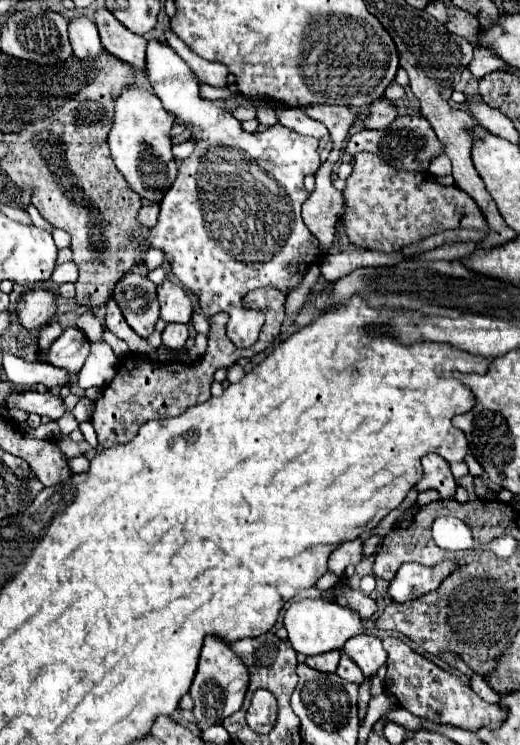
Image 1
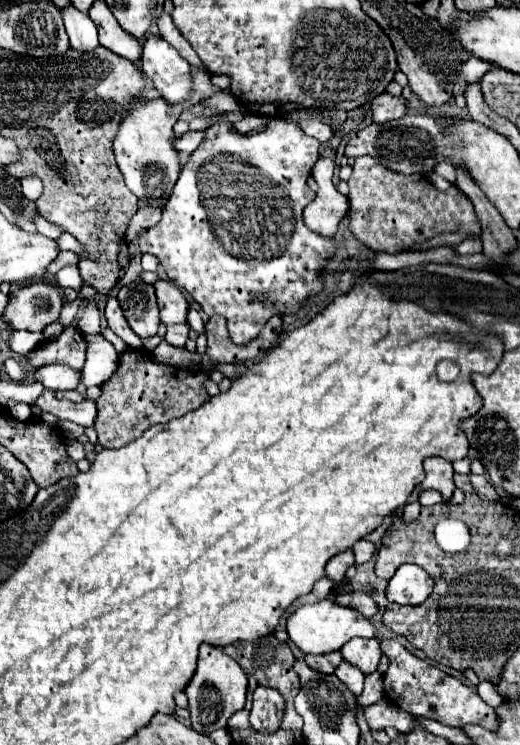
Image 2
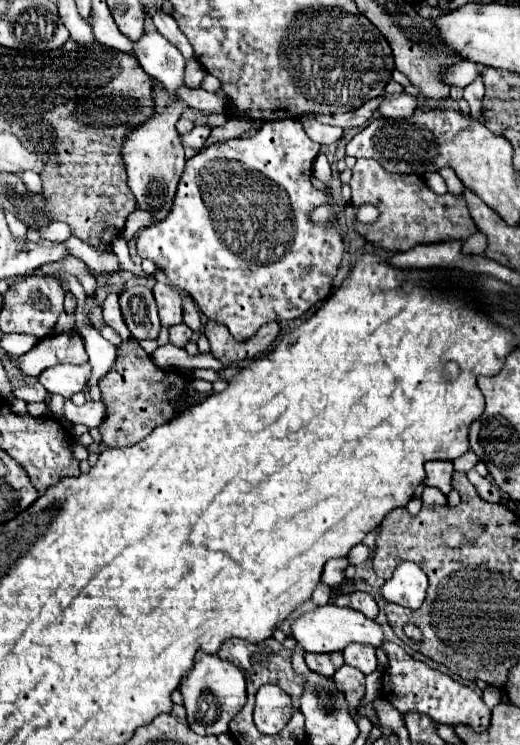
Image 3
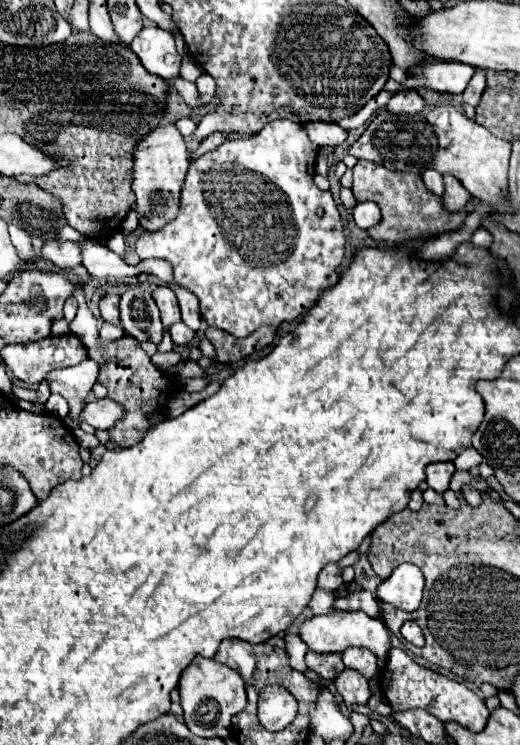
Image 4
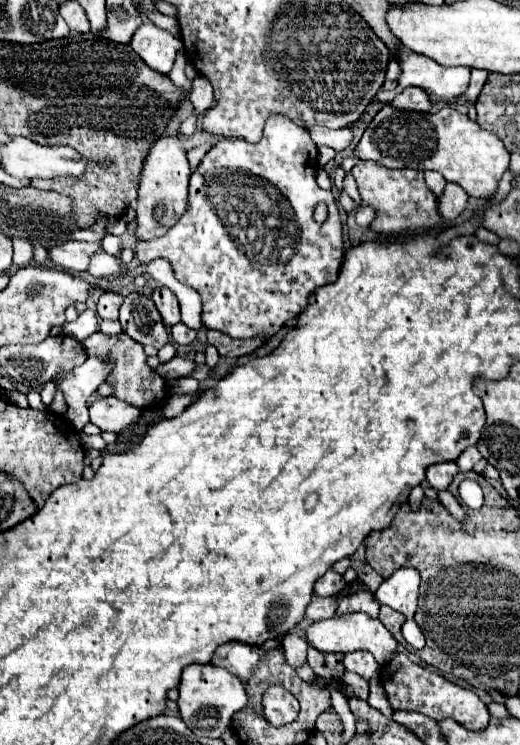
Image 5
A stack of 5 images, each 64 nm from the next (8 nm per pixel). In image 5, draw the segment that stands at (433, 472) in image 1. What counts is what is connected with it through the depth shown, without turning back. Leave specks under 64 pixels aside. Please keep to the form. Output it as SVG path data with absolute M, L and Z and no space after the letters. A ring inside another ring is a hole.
M442 462L442 464L432 464L426 468L426 480L430 482L430 486L436 492L442 492L448 488L448 484L452 482L454 474L458 472L456 462Z

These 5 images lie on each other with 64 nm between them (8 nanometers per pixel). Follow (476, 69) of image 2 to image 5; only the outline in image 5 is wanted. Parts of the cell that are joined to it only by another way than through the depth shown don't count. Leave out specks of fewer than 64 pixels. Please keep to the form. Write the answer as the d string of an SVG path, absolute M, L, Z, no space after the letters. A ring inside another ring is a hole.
M402 48L398 52L398 62L402 68L402 76L398 78L396 92L402 92L408 86L418 86L430 94L440 98L458 98L466 92L470 82L470 70L464 66L442 66L430 60L428 56L420 56Z

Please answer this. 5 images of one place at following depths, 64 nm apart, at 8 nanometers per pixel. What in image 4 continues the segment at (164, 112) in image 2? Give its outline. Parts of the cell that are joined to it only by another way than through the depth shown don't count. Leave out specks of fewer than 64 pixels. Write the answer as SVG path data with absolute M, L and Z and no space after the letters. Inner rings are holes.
M160 124L152 132L148 132L142 140L136 142L134 154L134 170L132 170L132 190L136 194L136 210L140 214L142 230L162 228L176 216L178 196L184 184L184 176L188 170L188 152L182 134L176 124Z

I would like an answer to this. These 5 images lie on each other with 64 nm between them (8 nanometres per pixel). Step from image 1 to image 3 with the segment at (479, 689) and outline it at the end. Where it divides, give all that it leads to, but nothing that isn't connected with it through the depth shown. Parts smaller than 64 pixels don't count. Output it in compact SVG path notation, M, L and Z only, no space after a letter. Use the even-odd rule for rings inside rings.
M486 686L486 688L482 690L482 700L484 700L484 704L486 704L488 708L494 708L496 704L502 702L502 692L500 692L498 688Z

